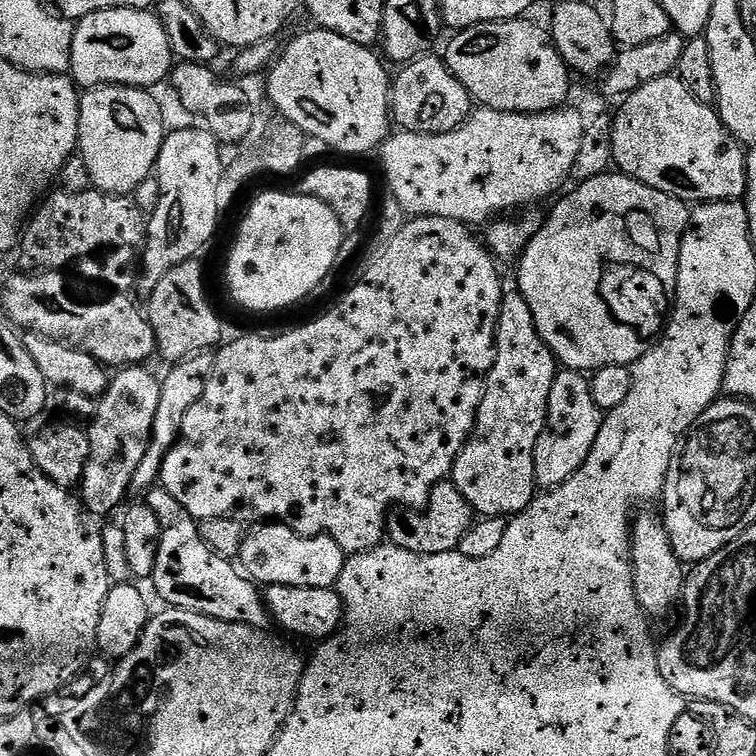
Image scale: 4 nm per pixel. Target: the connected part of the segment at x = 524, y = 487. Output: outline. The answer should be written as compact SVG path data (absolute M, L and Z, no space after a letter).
M519 290L505 291L496 327L496 357L488 379L484 382L482 402L476 415L476 427L464 443L462 451L457 454L450 477L451 483L455 484L462 498L466 498L466 502L472 506L473 513L481 517L511 518L519 512L524 512L526 506L530 506L536 499L538 485L534 474L534 446L538 446L538 438L548 417L550 386L554 386L557 371L557 358L538 334L534 326L534 314L530 314L526 298L522 298Z

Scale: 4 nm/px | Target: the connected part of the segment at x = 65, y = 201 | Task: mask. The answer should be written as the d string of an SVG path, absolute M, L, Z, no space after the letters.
M56 190L43 197L34 215L27 221L18 249L20 264L24 267L21 269L64 272L69 270L68 268L73 268L77 272L73 273L85 281L99 282L112 290L132 290L136 287L137 275L141 268L147 228L145 212L137 206L135 199L128 196L111 196L109 192L99 190L86 192Z

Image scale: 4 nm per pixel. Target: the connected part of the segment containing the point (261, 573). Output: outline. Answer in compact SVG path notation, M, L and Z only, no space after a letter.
M260 522L252 527L245 531L238 560L243 571L257 585L289 584L299 588L330 588L338 582L346 553L329 536L299 536L279 522Z

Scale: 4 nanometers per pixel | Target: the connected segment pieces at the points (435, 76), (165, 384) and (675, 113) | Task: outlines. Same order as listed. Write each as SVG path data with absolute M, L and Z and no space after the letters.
M425 54L420 57L419 60L413 60L399 69L400 73L395 73L392 80L392 118L393 121L405 132L421 132L427 136L433 136L434 134L446 134L447 132L453 132L455 128L461 128L464 123L468 121L468 117L472 115L474 111L474 101L472 95L466 90L466 86L462 86L462 82L458 82L458 78L454 78L454 74L448 68L447 63L443 59L440 60L433 54Z
M200 353L190 357L188 360L181 360L179 364L173 365L166 378L163 377L160 385L160 394L157 413L154 416L154 426L151 427L151 440L146 448L146 454L138 464L134 476L128 487L127 499L132 502L143 499L151 488L159 483L162 462L166 454L175 446L182 430L186 414L191 406L198 402L205 390L208 376L213 370L215 357L211 353Z
M679 75L646 82L646 86L627 93L622 103L612 121L612 164L623 175L692 206L745 199L748 190L745 149L721 122L719 111L694 98Z

